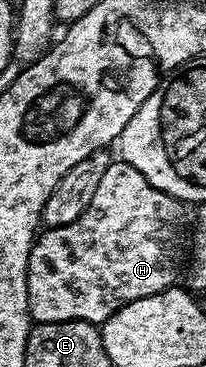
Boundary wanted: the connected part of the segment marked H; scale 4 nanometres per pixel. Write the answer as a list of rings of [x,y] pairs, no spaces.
[[[114,159],[91,198],[91,206],[75,222],[58,228],[46,227],[34,239],[27,266],[30,317],[39,324],[82,320],[100,326],[123,306],[174,287],[177,275],[183,272],[181,251],[187,248],[185,208],[182,201],[151,186],[135,166]]]

